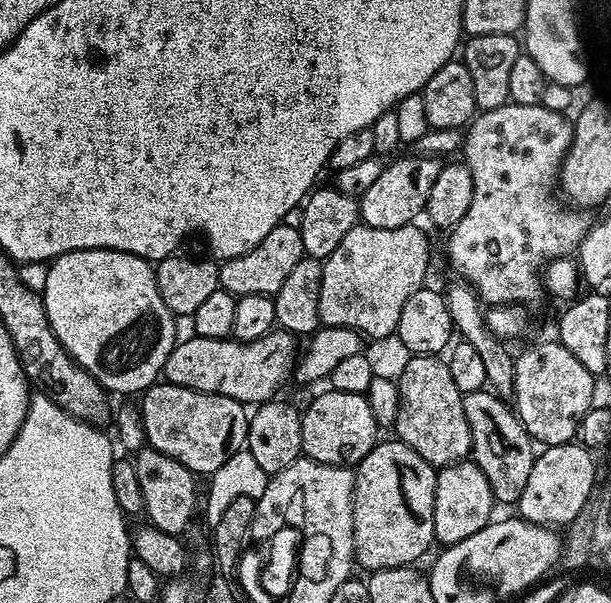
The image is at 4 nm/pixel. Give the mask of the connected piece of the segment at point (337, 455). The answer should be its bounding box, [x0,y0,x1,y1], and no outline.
[302,388,378,465]

